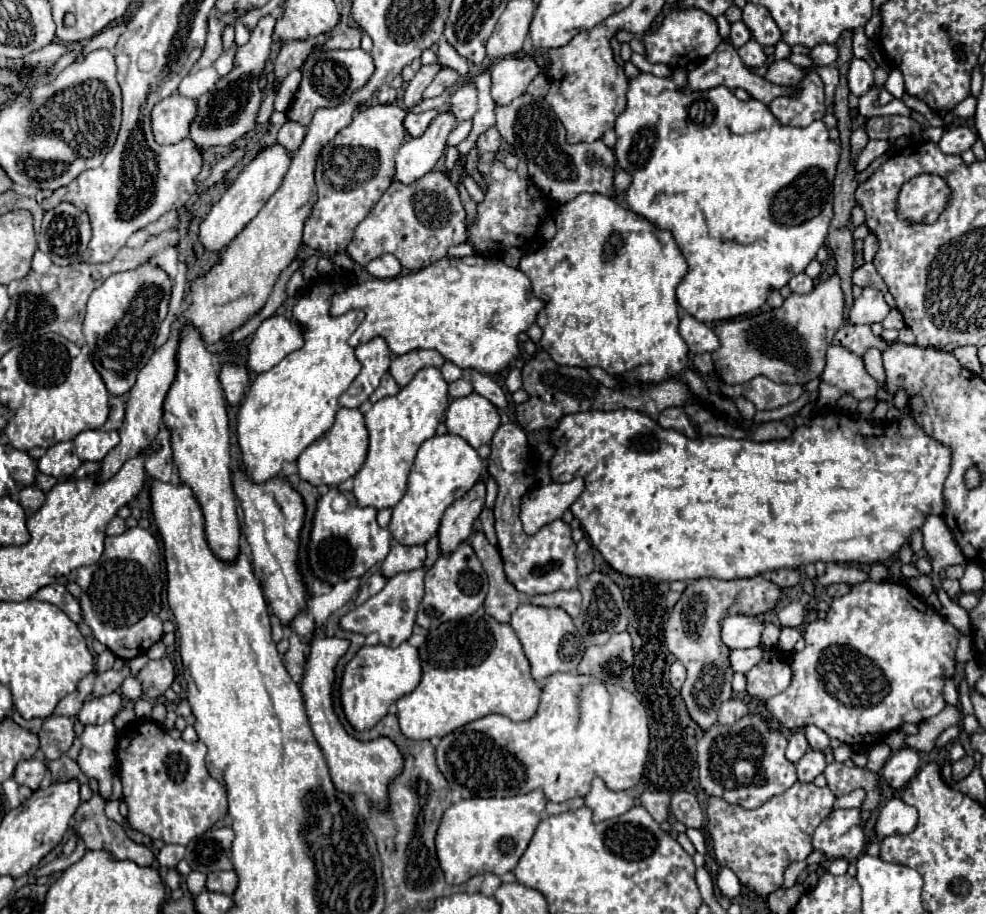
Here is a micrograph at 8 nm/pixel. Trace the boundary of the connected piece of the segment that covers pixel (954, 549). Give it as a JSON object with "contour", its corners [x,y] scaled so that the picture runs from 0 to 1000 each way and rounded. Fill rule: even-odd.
{"contour":[[[942,565],[934,578],[936,582],[936,597],[938,602],[942,604],[942,608],[946,611],[946,621],[948,624],[956,624],[958,619],[965,619],[965,617],[981,617],[981,613],[973,608],[971,613],[971,604],[975,604],[975,600],[971,597],[971,593],[967,591],[958,569],[954,565]]]}

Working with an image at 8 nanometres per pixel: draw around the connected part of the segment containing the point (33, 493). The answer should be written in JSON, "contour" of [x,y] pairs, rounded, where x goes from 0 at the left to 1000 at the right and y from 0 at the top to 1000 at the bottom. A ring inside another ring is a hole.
{"contour":[[[27,532],[27,534],[23,534],[21,540],[19,540],[19,549],[21,549],[25,562],[31,565],[31,562],[35,562],[35,560],[44,554],[46,540],[44,540],[38,532]]]}

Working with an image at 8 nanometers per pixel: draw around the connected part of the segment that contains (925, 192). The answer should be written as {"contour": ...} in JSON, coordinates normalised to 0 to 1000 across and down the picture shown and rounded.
{"contour":[[[932,190],[914,204],[910,239],[920,243],[950,243],[962,223],[962,201],[950,190]]]}

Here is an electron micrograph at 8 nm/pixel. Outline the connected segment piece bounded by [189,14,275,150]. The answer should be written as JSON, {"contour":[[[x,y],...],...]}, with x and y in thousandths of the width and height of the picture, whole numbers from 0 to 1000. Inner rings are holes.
{"contour":[[[275,15],[267,18],[261,31],[255,33],[255,44],[240,55],[236,77],[220,90],[218,101],[202,107],[200,114],[204,116],[204,123],[202,127],[198,127],[194,136],[194,147],[192,147],[194,153],[200,158],[200,162],[210,164],[216,160],[230,160],[236,153],[244,151],[246,147],[251,147],[255,140],[259,140],[259,127],[261,127],[261,120],[265,116],[265,105],[267,105],[263,98],[261,85],[267,81],[267,74],[275,55],[277,28],[279,28],[279,20]],[[242,116],[251,116],[251,123],[244,123]]]}

